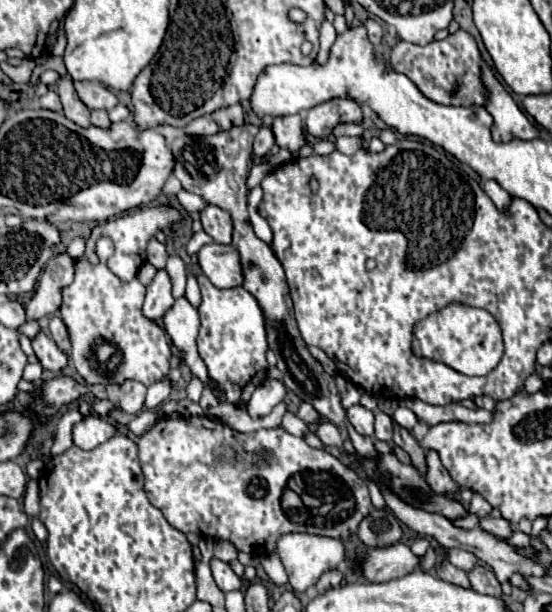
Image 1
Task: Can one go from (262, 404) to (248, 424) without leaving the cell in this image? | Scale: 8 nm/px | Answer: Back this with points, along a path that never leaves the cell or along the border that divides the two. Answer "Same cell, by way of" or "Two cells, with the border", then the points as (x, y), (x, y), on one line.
Two cells, with the border (243, 404), (250, 417), (259, 419), (269, 415), (274, 410), (274, 407), (278, 406), (278, 403), (286, 401)

